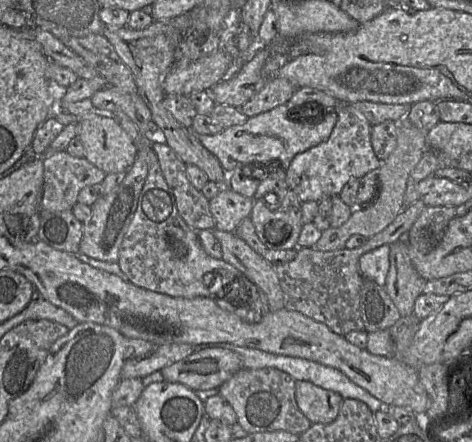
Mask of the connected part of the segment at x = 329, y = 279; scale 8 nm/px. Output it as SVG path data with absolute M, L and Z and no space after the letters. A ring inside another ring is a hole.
M421 200L406 206L384 230L368 238L367 242L358 248L319 251L299 247L292 261L273 265L283 291L284 308L300 312L323 323L341 336L351 331L364 330L359 308L363 281L359 270L359 259L363 254L382 245L392 245L405 238L425 207Z

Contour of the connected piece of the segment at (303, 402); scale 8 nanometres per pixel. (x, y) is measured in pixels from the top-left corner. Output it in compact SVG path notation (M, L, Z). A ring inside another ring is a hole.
M296 381L295 399L312 424L329 424L337 417L343 397L308 381Z

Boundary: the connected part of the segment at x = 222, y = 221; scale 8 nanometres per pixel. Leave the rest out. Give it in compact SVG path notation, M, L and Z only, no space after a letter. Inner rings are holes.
M221 187L217 196L209 200L209 204L215 228L234 232L244 218L250 217L254 200L228 187Z

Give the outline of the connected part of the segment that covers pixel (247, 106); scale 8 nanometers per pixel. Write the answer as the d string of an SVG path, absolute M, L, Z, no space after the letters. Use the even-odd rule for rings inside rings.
M275 77L267 81L263 88L239 109L248 118L269 111L287 103L298 89L289 80Z

